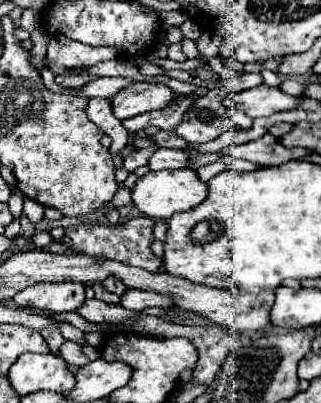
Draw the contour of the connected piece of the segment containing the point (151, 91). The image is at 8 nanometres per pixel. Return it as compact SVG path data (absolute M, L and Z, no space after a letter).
M133 83L111 97L113 115L117 119L129 119L147 111L157 111L173 99L173 91L165 85Z

